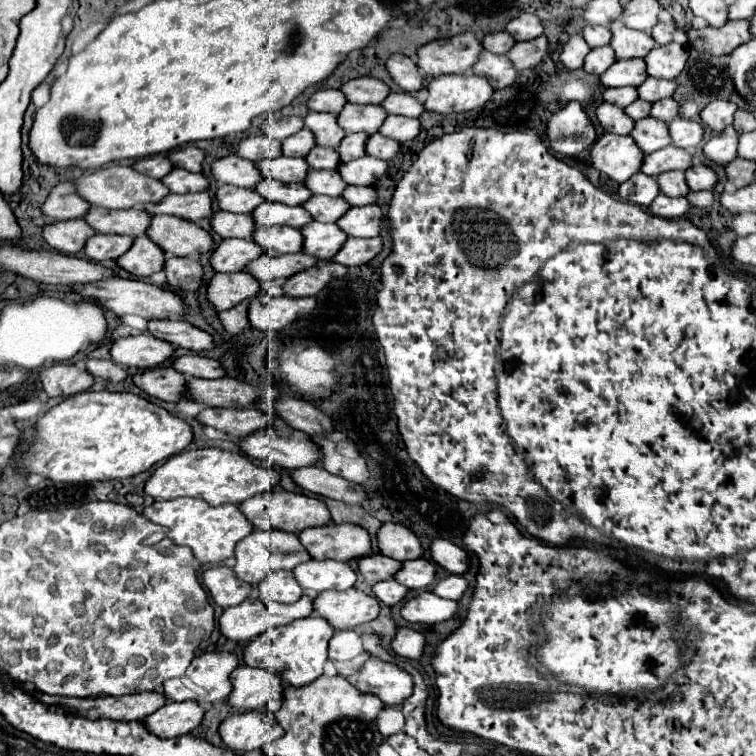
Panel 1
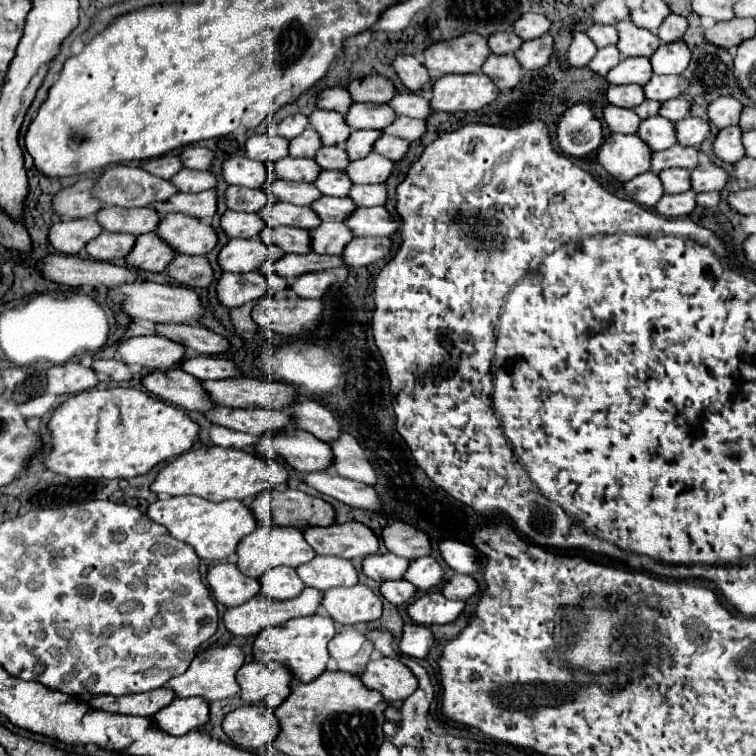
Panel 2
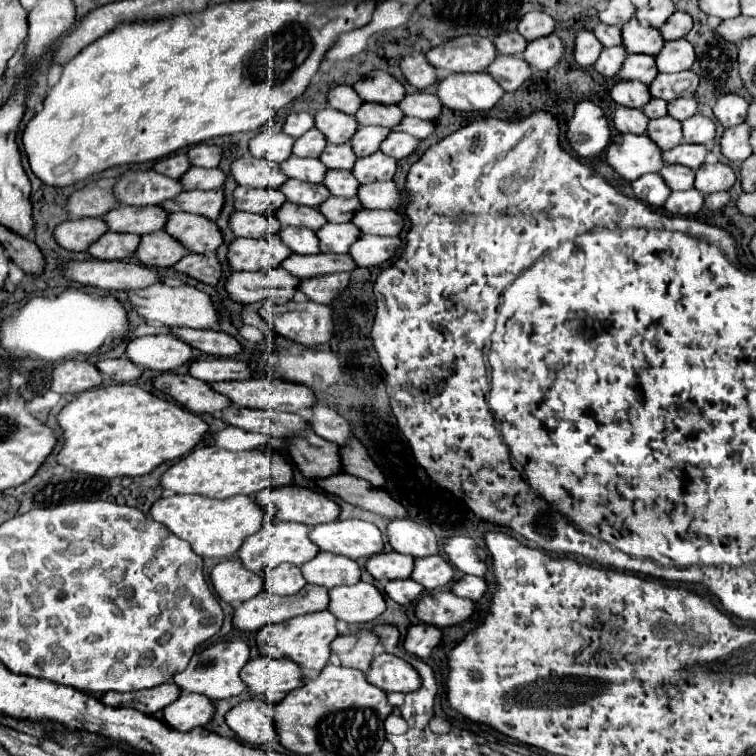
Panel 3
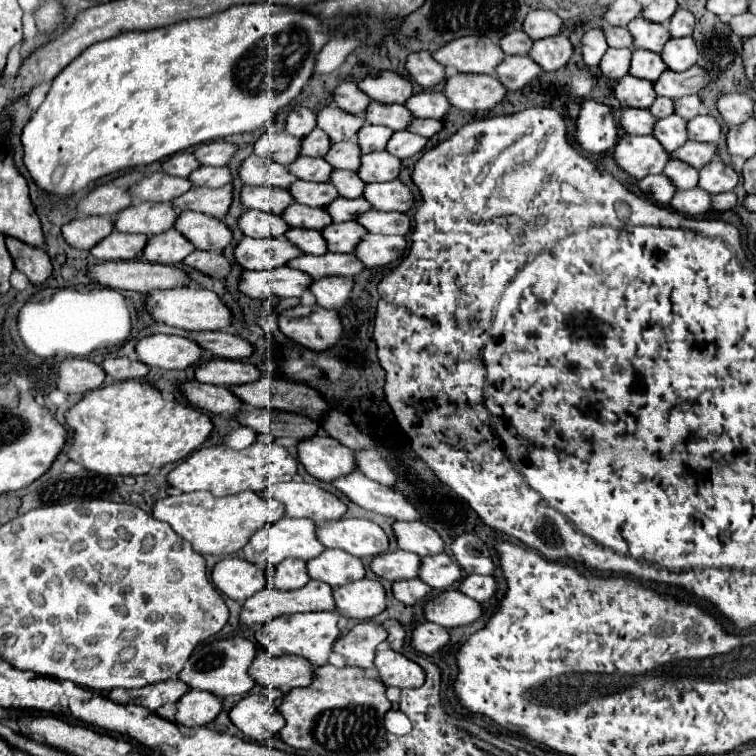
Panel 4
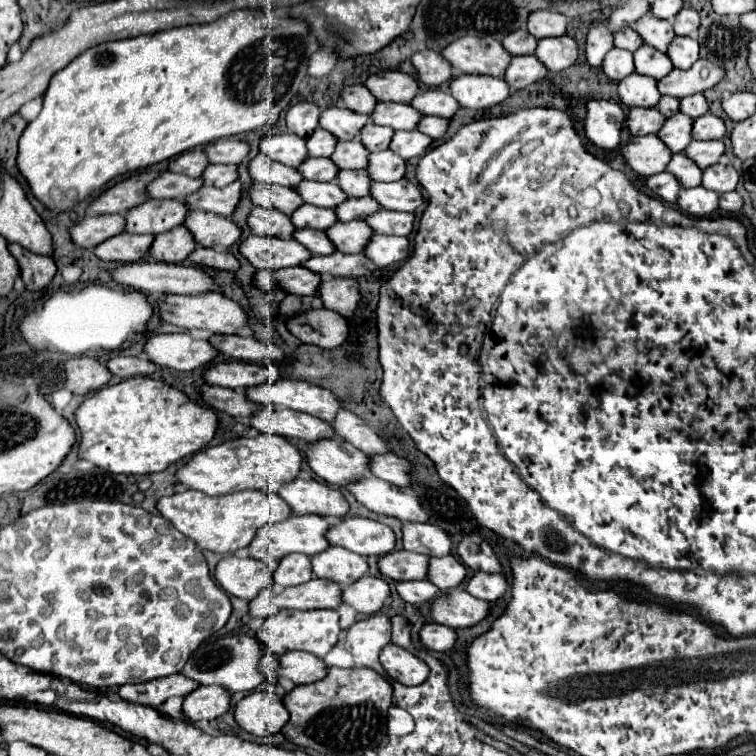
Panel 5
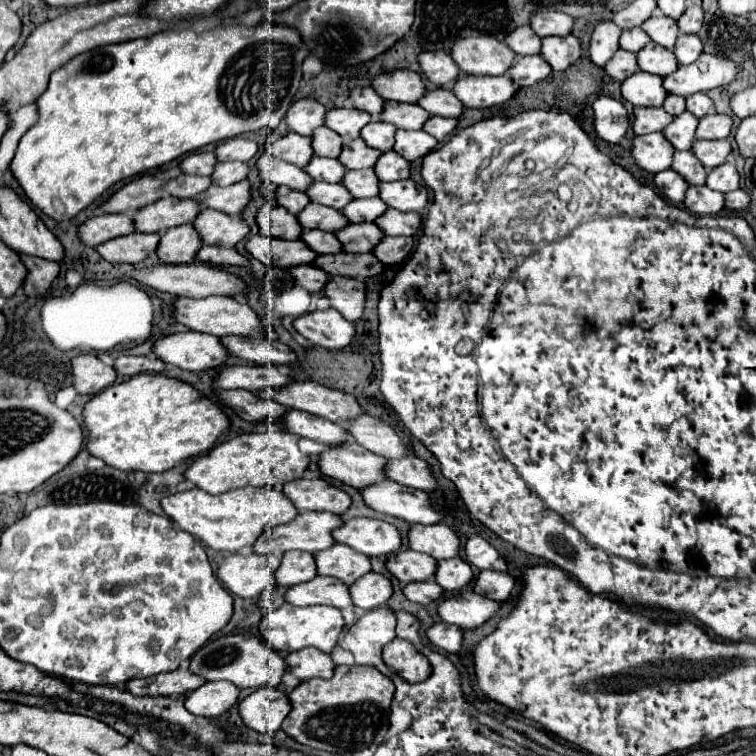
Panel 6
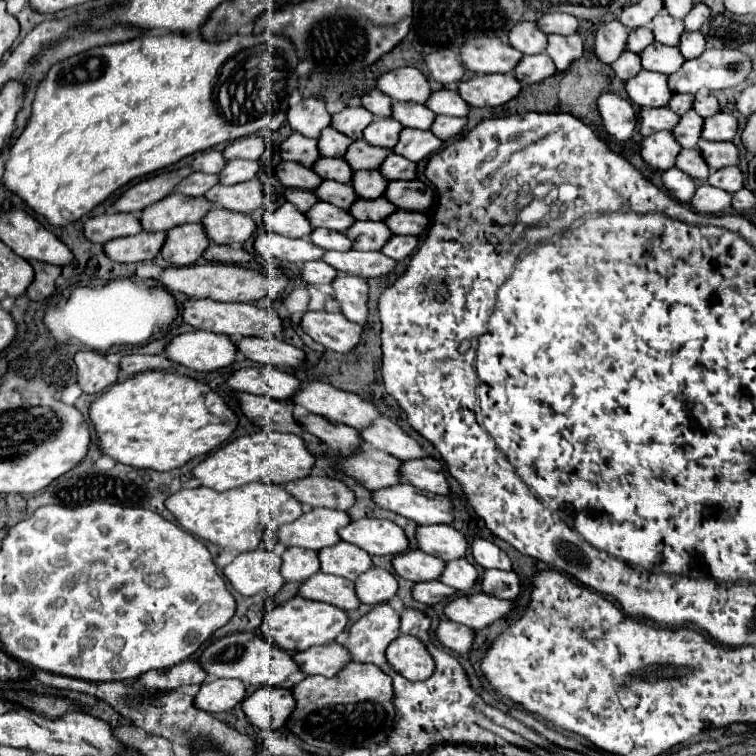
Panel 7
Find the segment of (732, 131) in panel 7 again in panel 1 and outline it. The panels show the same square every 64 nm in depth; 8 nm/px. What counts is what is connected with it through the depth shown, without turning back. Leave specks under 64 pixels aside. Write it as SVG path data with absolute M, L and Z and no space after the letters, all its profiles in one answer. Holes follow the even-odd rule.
M678 118L668 124L672 144L678 148L696 148L702 140L702 126L694 120Z

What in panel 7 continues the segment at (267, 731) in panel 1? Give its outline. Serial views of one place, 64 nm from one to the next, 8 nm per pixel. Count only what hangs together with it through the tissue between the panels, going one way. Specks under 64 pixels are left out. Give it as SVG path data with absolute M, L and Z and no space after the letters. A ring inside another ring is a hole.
M262 686L242 702L248 722L260 730L278 730L296 708L292 692L278 686Z

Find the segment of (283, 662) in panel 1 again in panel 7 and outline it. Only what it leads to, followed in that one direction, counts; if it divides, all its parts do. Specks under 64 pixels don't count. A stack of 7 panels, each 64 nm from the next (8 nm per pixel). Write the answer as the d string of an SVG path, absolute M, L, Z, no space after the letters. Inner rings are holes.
M288 600L280 606L276 606L274 610L270 610L264 616L262 622L262 632L266 636L266 640L270 640L276 648L282 648L284 652L300 652L306 650L310 646L324 646L324 644L332 644L334 638L346 628L348 616L344 610L340 608L332 608L332 604L312 604L312 600Z

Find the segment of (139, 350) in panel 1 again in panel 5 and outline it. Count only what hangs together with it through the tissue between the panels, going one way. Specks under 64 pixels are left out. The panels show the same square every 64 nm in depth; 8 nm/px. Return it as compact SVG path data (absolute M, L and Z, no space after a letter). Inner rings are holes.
M156 334L144 344L144 354L160 368L190 372L206 368L218 356L206 340L194 340L190 334Z

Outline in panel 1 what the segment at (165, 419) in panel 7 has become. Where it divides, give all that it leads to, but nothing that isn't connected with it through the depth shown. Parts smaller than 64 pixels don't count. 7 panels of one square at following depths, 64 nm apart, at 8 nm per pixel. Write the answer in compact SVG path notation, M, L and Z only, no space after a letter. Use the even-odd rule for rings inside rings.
M102 390L102 392L82 392L82 394L74 394L74 396L66 398L66 400L62 400L60 404L52 406L44 416L40 416L40 418L36 420L36 424L34 424L34 440L32 440L30 448L20 454L18 472L24 472L24 474L40 474L40 476L44 476L44 478L48 478L48 480L52 480L52 482L122 480L122 478L132 478L132 476L144 472L144 470L148 470L150 466L154 466L154 464L158 464L158 462L162 462L162 460L166 460L166 458L170 458L170 456L182 452L182 450L190 444L190 440L192 440L192 430L190 430L190 426L188 426L182 418L170 414L168 410L164 410L164 408L160 408L160 406L156 406L156 404L152 404L152 402L148 402L148 400L144 400L144 398L140 398L140 396L136 396L136 394L130 394L130 392L106 392L106 390Z

